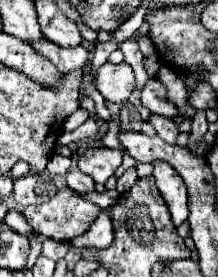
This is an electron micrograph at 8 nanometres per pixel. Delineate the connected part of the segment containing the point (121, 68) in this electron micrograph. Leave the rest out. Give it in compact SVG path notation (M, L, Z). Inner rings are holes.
M125 62L103 64L97 72L97 90L109 102L115 102L115 104L127 102L129 94L135 90L133 68Z

